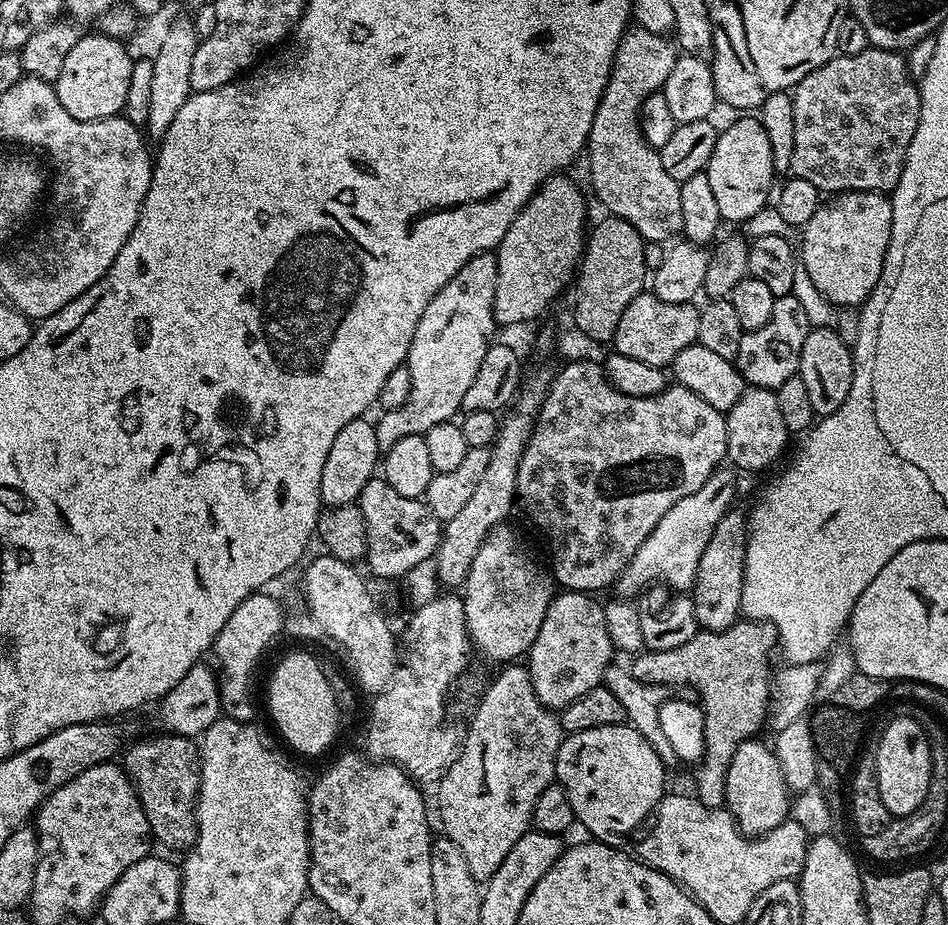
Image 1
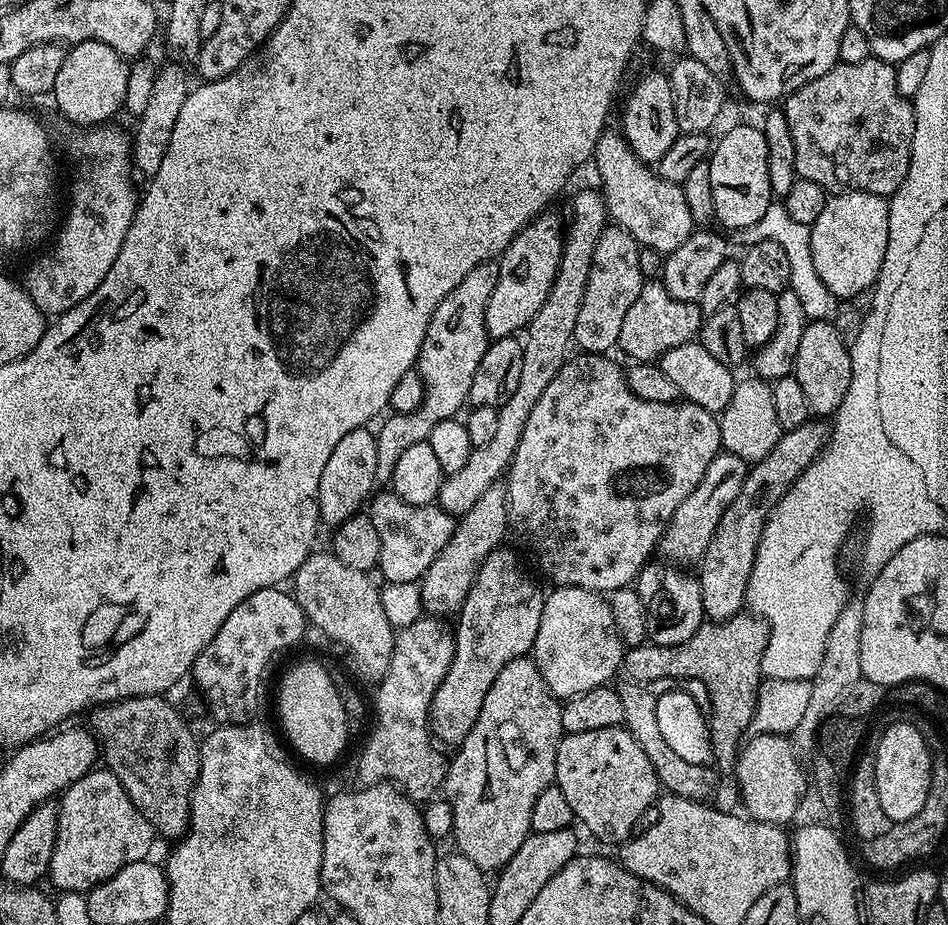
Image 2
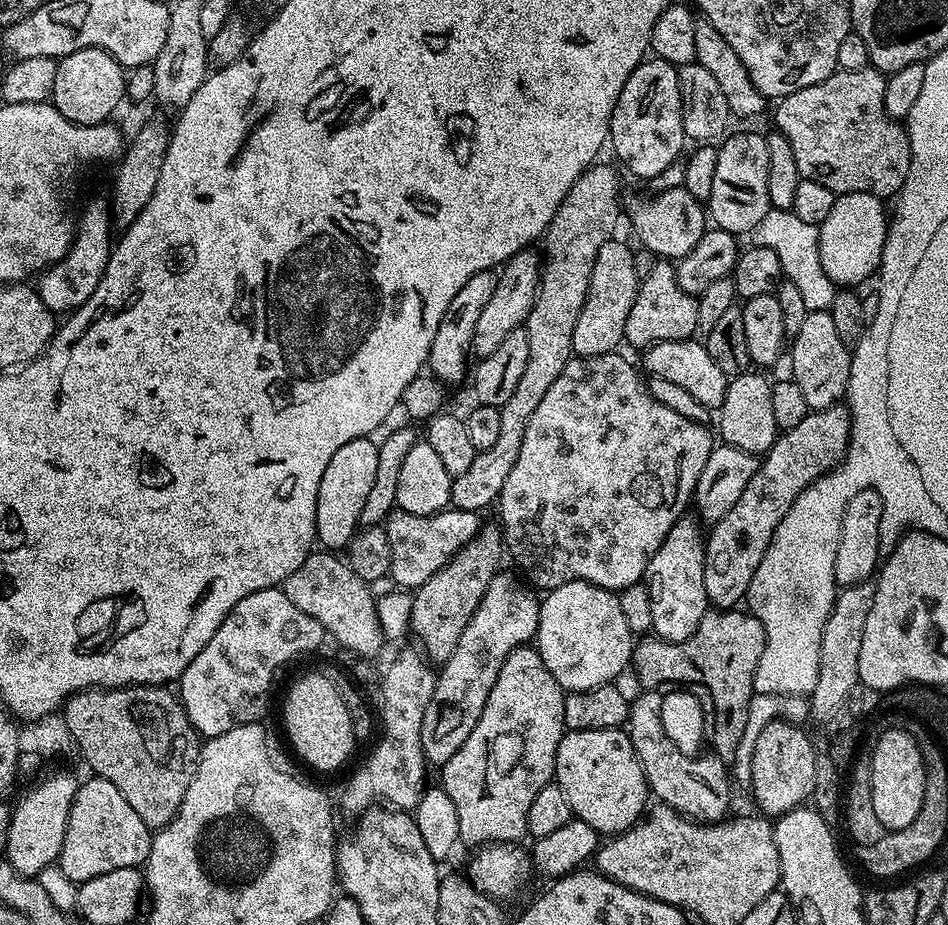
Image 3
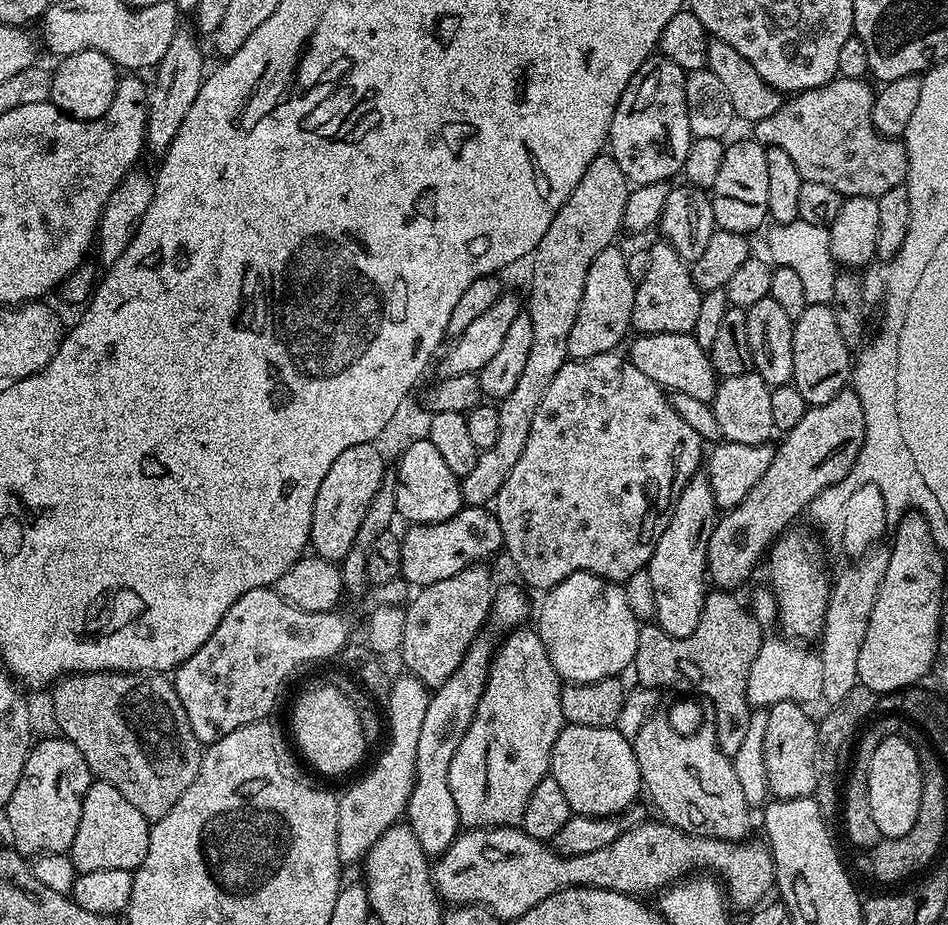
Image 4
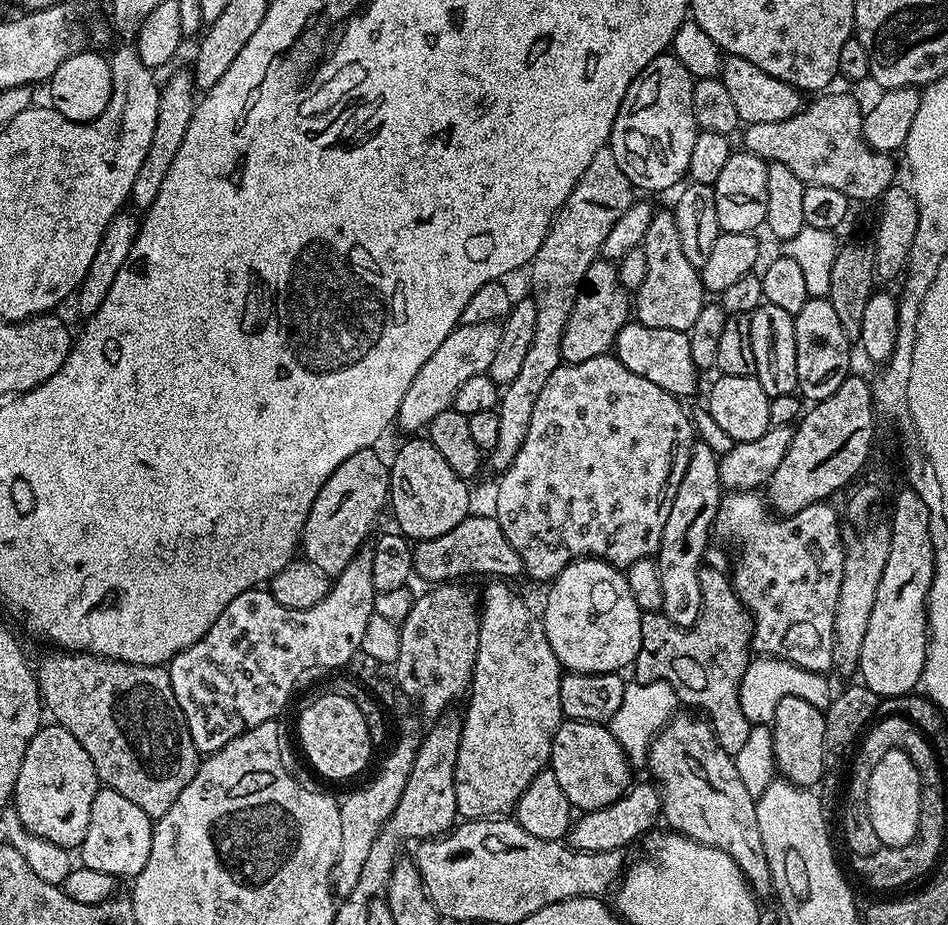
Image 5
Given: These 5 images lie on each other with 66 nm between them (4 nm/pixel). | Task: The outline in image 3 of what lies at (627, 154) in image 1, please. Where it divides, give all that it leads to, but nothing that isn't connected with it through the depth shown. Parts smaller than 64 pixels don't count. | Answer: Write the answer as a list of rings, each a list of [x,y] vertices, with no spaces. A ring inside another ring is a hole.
[[[671,188],[665,192],[656,192],[653,200],[640,200],[632,208],[632,228],[643,247],[648,248],[657,258],[663,258],[669,262],[681,260],[694,246],[698,246],[698,238],[706,230],[706,208],[701,201],[694,198],[694,194],[682,188]]]

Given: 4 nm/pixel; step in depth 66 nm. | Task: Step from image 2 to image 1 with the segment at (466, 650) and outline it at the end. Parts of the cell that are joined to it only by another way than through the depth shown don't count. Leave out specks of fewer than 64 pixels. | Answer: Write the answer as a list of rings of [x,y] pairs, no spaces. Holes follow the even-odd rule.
[[[503,524],[492,528],[462,585],[466,630],[472,647],[488,660],[504,660],[500,662],[519,661],[532,649],[554,595],[549,573],[526,556],[519,538],[508,527]]]

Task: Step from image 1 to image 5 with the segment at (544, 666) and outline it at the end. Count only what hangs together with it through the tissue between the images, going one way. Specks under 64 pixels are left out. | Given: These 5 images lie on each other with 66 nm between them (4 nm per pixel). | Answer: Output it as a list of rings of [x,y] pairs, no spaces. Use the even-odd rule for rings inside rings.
[[[585,558],[571,560],[556,579],[551,581],[548,601],[544,604],[542,619],[546,630],[546,642],[550,642],[550,650],[554,650],[554,658],[558,658],[561,669],[582,674],[598,674],[599,672],[620,672],[624,667],[635,665],[636,655],[642,642],[641,610],[638,602],[634,602],[634,594],[630,594],[630,582],[621,569],[604,560]]]

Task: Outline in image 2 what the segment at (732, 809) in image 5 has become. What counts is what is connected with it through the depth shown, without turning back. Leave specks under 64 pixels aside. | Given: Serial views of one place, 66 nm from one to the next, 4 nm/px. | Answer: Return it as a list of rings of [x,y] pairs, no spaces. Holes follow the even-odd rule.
[[[626,682],[625,685],[619,687],[619,697],[622,699],[622,710],[624,718],[624,726],[640,746],[645,751],[651,765],[654,766],[655,774],[659,778],[661,785],[671,794],[686,797],[688,799],[704,800],[712,790],[716,778],[712,772],[712,768],[708,766],[690,764],[663,739],[661,731],[657,725],[656,704],[658,694],[651,691],[648,686],[638,682]]]

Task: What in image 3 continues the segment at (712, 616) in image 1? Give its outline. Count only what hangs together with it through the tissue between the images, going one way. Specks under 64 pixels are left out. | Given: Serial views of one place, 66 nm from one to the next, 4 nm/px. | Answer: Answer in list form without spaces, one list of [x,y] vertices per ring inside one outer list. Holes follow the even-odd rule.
[[[843,403],[828,408],[809,411],[798,426],[783,429],[777,435],[774,446],[760,460],[758,470],[742,498],[724,517],[711,525],[704,545],[704,573],[708,603],[716,610],[732,610],[748,595],[748,587],[754,578],[754,570],[762,562],[778,522],[786,516],[786,510],[819,476],[824,476],[844,461],[848,449],[852,418]]]

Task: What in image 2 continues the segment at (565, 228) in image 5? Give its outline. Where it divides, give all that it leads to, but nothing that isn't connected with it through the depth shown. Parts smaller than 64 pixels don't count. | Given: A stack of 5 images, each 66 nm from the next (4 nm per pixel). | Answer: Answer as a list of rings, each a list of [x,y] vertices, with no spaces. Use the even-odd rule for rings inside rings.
[[[595,187],[580,192],[572,200],[572,217],[567,217],[564,233],[564,249],[558,262],[558,270],[554,282],[550,286],[550,294],[546,294],[546,302],[542,302],[542,310],[534,314],[522,336],[522,374],[518,378],[518,386],[498,414],[498,431],[486,446],[472,449],[466,463],[453,472],[445,475],[442,486],[436,495],[436,504],[444,512],[457,518],[466,514],[507,473],[514,454],[518,450],[518,442],[522,438],[522,430],[526,426],[526,418],[530,418],[530,410],[538,403],[538,398],[554,382],[554,374],[562,370],[564,361],[569,359],[574,341],[574,322],[578,322],[578,310],[582,306],[582,294],[586,294],[586,278],[590,274],[590,262],[594,258],[594,246],[604,233],[610,217],[604,204],[603,195]]]

